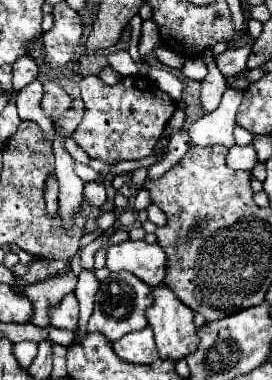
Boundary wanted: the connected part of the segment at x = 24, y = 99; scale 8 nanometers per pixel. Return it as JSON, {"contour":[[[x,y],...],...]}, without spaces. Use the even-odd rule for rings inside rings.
{"contour":[[[34,80],[28,88],[24,88],[18,96],[16,96],[16,108],[18,108],[18,116],[20,120],[32,120],[36,122],[44,134],[48,136],[48,140],[54,138],[54,130],[52,130],[52,120],[48,120],[48,116],[42,112],[40,102],[42,102],[42,84],[38,80]]]}

